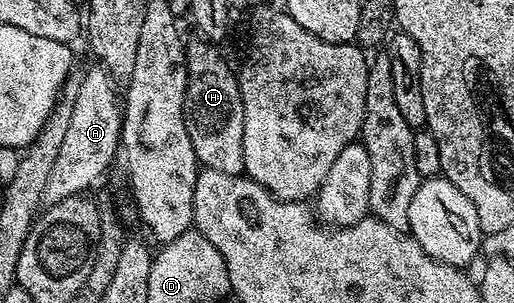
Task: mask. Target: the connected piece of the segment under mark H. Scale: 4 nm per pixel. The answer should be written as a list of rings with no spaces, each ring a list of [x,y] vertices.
[[[197,36],[194,37],[194,42],[191,41],[186,45],[185,48],[185,67],[187,68],[187,84],[185,85],[185,123],[187,124],[187,136],[191,136],[191,148],[195,148],[195,156],[197,157],[198,163],[206,170],[214,170],[215,172],[227,172],[228,174],[245,174],[245,165],[243,164],[243,100],[241,99],[241,93],[239,92],[239,84],[237,83],[237,74],[235,73],[234,67],[233,70],[231,67],[225,63],[225,58],[220,54],[218,47],[214,43],[205,41],[204,38]]]

